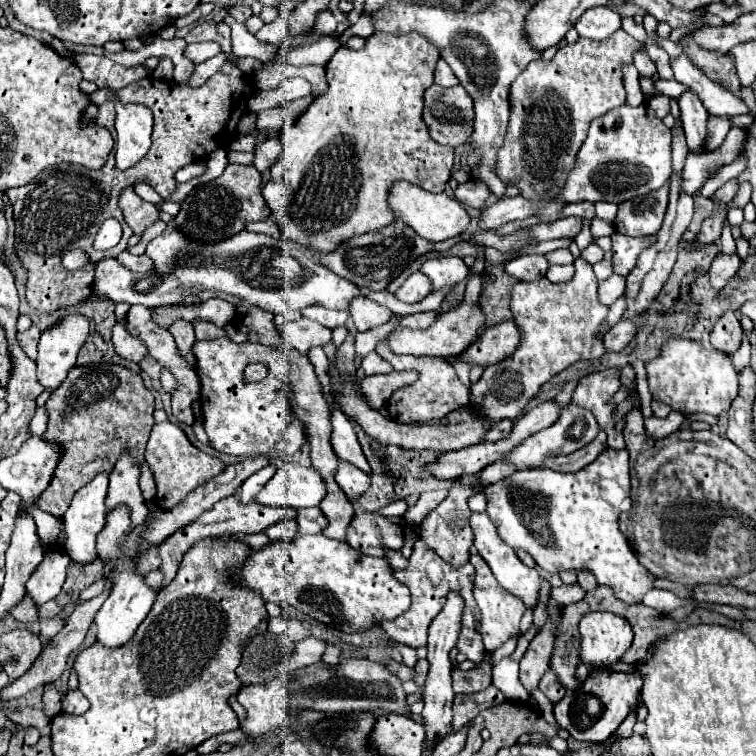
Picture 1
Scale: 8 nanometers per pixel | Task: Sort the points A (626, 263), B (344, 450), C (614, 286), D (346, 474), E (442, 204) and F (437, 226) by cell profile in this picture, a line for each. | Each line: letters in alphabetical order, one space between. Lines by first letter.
A
B
C
D
E F

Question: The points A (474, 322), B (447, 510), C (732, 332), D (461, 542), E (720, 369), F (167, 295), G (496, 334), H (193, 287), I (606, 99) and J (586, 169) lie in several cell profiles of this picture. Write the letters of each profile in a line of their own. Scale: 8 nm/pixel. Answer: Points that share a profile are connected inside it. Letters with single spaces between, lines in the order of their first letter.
A
B D
C
E
F H
G
I
J

